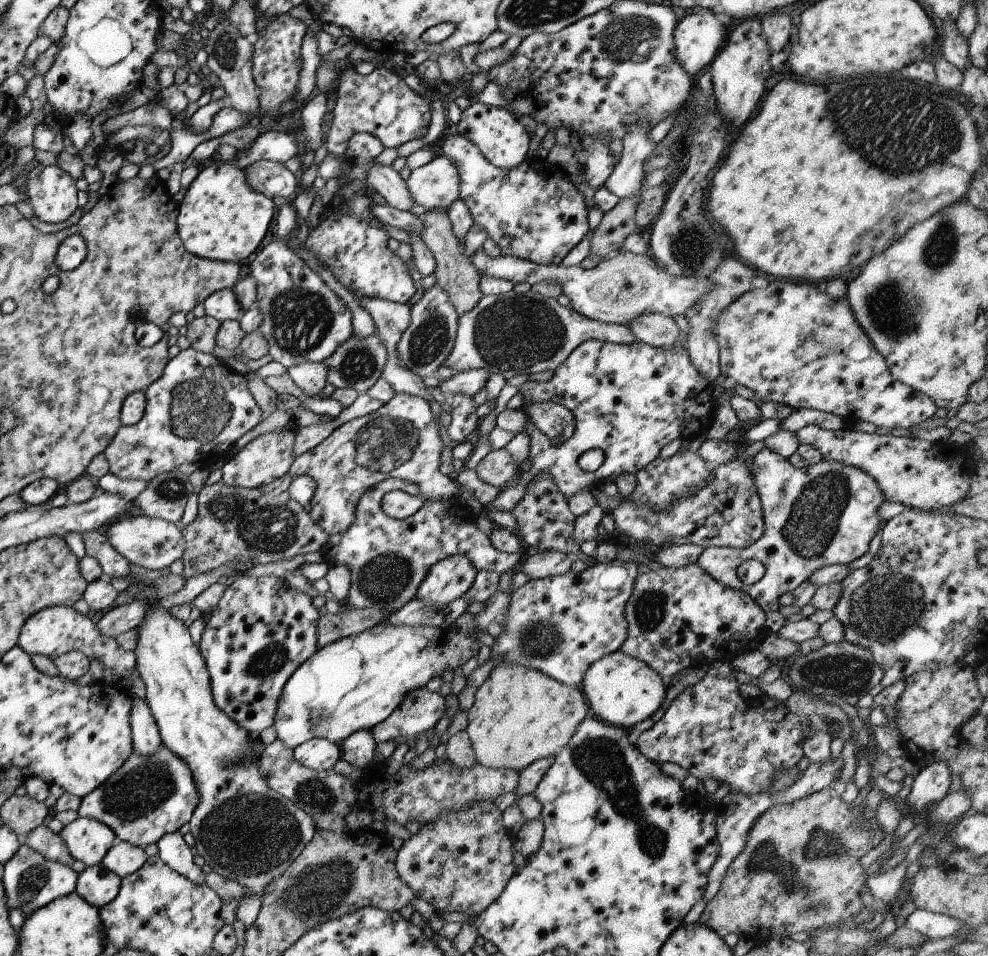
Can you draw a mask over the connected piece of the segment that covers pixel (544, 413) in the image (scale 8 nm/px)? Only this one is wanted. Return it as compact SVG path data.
M529 401L526 416L553 445L565 442L574 432L574 414L551 401Z

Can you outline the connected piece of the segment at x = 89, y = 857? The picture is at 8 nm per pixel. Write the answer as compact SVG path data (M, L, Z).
M77 817L58 832L65 850L85 866L99 864L117 840L114 832L94 818Z

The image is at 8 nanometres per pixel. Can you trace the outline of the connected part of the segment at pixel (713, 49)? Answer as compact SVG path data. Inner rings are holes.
M694 10L679 20L673 31L673 42L676 59L680 62L683 70L688 75L697 77L706 70L716 54L723 48L724 42L731 30L731 25L727 19L717 16L711 11ZM726 31L728 32L726 33Z

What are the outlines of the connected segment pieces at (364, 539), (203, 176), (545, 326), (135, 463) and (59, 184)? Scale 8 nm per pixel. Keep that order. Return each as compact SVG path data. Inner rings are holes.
M391 478L379 481L373 487L367 489L363 496L360 496L355 505L355 518L350 527L343 532L328 537L322 550L325 563L328 566L349 567L350 570L350 587L343 607L365 608L377 605L387 612L395 612L415 596L417 587L428 573L430 566L449 555L457 553L465 555L469 559L470 565L476 568L476 572L478 570L488 570L500 575L503 572L513 573L519 566L519 560L521 560L519 551L514 553L496 551L491 546L488 536L474 526L473 516L461 518L461 514L466 511L466 508L460 506L456 500L429 501L426 499L417 509L417 512L404 519L394 519L381 512L380 502L384 494L389 491L403 491L409 496L415 496L420 494L418 488L416 485L401 479Z
M215 162L203 166L184 192L182 201L177 205L176 233L183 248L193 256L221 262L237 263L255 252L269 228L273 218L273 203L265 195L256 193L244 179L244 170L229 164Z
M531 289L524 293L511 290L498 295L482 295L471 310L458 315L454 338L454 354L443 365L453 368L451 362L454 361L457 372L485 369L501 374L505 381L515 374L555 370L572 350L589 339L613 344L639 342L625 325L590 319L575 312L571 306L559 305L554 298L545 298Z
M188 347L187 349L180 350L178 354L169 359L165 368L163 368L161 376L154 380L147 388L143 391L145 404L144 411L141 415L141 418L134 425L120 425L115 433L115 436L109 441L109 444L105 447L105 450L102 452L105 455L105 458L108 462L108 472L118 476L120 479L135 479L138 481L150 481L157 474L165 474L170 470L177 470L183 466L183 470L193 472L193 470L206 468L209 469L216 462L224 461L229 454L229 449L235 444L235 440L240 436L243 436L245 432L249 432L256 424L259 424L263 419L263 413L257 407L255 401L251 397L251 394L247 390L247 381L246 378L237 374L237 372L231 372L227 367L220 362L220 359L214 357L211 353L202 353L193 348Z
M36 165L27 173L26 196L34 216L43 222L63 222L77 208L76 181L57 165Z

